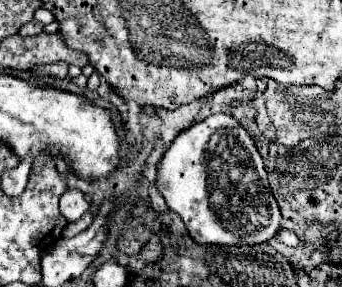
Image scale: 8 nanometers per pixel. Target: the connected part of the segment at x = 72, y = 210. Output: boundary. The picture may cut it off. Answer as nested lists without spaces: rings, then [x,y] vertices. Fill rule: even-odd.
[[[67,189],[59,199],[59,209],[67,221],[77,221],[89,209],[89,203],[79,189]]]

